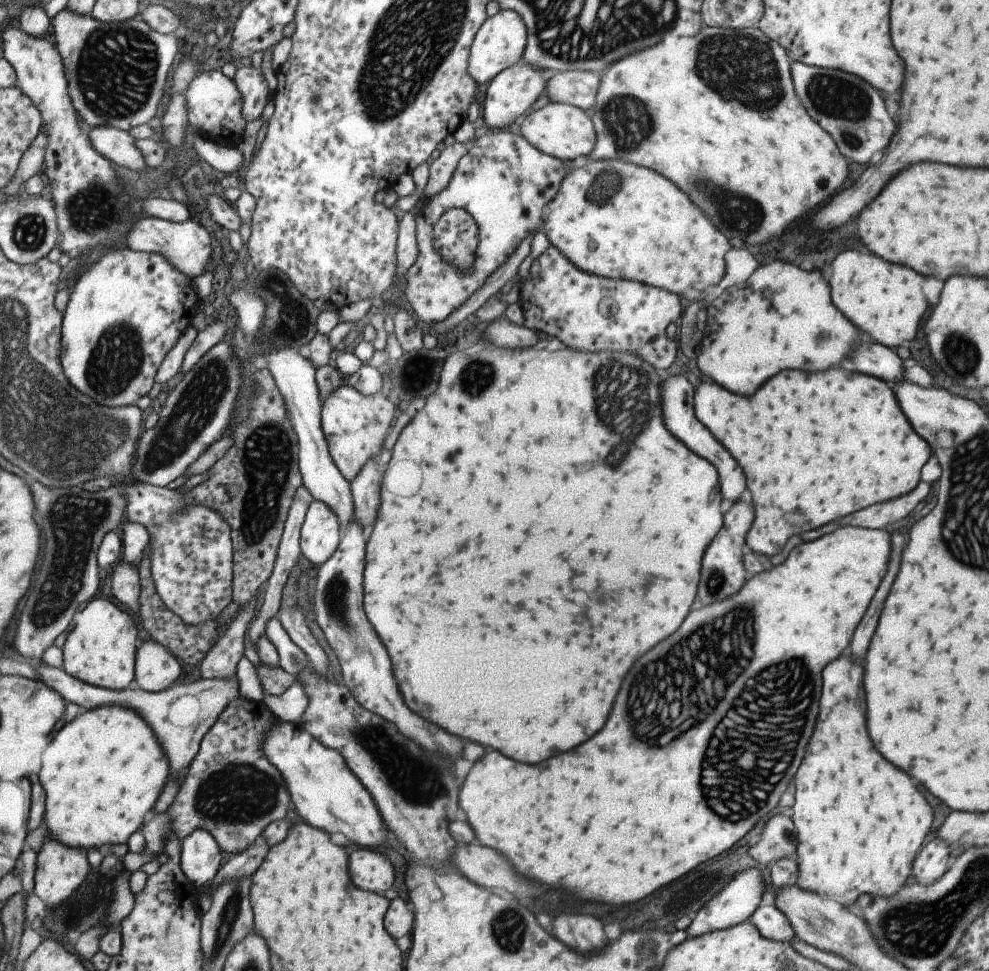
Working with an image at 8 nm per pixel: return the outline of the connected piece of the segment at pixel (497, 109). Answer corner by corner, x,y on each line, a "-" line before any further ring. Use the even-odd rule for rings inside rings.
522,60
499,72
495,79
491,80
483,96
483,119
487,128
500,129
522,115
541,96
549,78
550,72
524,63

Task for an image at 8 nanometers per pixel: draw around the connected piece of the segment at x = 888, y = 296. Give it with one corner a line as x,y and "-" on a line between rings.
857,250
839,254
831,264
831,274
827,280
831,302
837,311
853,327
889,349
907,345
915,337
917,326
927,308
925,296
919,288
921,282
923,278
919,274

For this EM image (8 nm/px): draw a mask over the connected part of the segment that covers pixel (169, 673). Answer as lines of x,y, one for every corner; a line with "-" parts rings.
153,640
143,642
134,657
134,680
140,690
149,693
165,691
181,675
179,661

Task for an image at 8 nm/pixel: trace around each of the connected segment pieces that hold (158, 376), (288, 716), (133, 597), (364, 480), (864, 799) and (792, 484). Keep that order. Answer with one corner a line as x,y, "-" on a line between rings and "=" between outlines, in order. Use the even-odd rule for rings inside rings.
190,325
179,336
179,339
173,344
173,347
165,354
156,371
154,382
157,384
165,384
167,380
173,378
176,372
180,370
183,358
197,337
197,332
=
298,679
282,694
263,695
261,702
275,719
293,724
299,723
308,706
306,693
=
121,559
111,574
111,596
121,605
127,606
129,611
137,611
138,595
138,572
134,567
125,565
=
370,457
360,466
357,475
348,482
354,516
362,529
366,531
366,536
371,531
380,502
381,477
375,469
376,464
377,458
=
841,656
827,664
821,672
823,688
819,702
819,716
805,748
803,760
793,778
795,804
791,806
791,820
797,832
797,882
794,886
837,900
841,906
851,906
863,894
877,894
883,899
897,895
911,878
911,864
921,850
921,844
933,822
931,808
913,786
911,778
899,768
885,762
873,748
865,730
863,716
863,686
861,666
=
839,368
823,372
779,372
779,376
767,380
749,398
729,394
713,382
699,384
695,392
695,418
723,444
741,470
747,472
755,516
744,543
753,553
770,558
781,552
789,536
823,526
871,504
899,499
917,486
920,469
932,453
926,442
917,438
893,396
889,383
-
791,514
799,514
801,522
789,524
787,516

